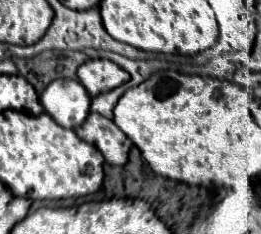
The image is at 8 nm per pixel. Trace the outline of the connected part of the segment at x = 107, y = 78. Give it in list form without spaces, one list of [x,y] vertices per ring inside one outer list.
[[[90,59],[78,67],[78,79],[86,87],[90,97],[96,97],[130,81],[130,75],[108,59]]]

